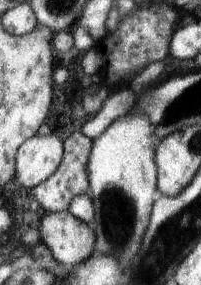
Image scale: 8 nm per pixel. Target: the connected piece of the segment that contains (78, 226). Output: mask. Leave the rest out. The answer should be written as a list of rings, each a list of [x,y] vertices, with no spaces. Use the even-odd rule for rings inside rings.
[[[68,210],[44,214],[39,229],[42,243],[63,269],[80,265],[96,252],[95,230]]]

